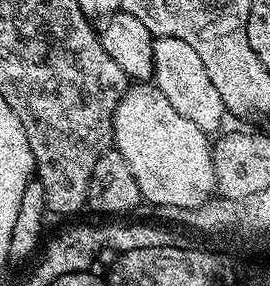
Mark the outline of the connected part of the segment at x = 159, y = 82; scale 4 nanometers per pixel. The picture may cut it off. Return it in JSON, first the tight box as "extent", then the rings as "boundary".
{"extent":[151,38,227,132],"boundary":[[[157,38],[153,44],[151,82],[159,88],[159,92],[163,92],[163,96],[167,96],[167,101],[175,107],[179,116],[187,116],[187,120],[206,132],[222,129],[221,121],[227,118],[223,96],[219,96],[219,88],[211,84],[211,76],[207,76],[207,68],[203,68],[203,60],[199,60],[191,44],[183,44],[183,40],[174,38]]]}

